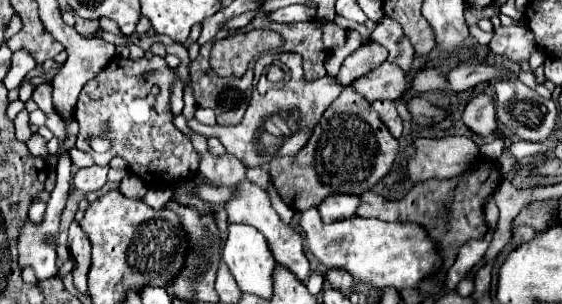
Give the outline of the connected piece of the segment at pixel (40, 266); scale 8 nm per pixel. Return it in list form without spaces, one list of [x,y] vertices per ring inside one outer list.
[[[63,146],[59,148],[59,164],[57,164],[57,184],[49,196],[47,202],[47,212],[43,222],[35,224],[29,218],[23,222],[21,230],[19,230],[19,240],[17,240],[17,250],[19,250],[19,268],[25,270],[27,266],[33,268],[37,280],[45,280],[45,278],[53,278],[57,276],[57,238],[59,238],[59,218],[61,212],[65,208],[67,196],[69,196],[69,182],[71,182],[71,158],[67,154],[67,150],[63,150]]]

